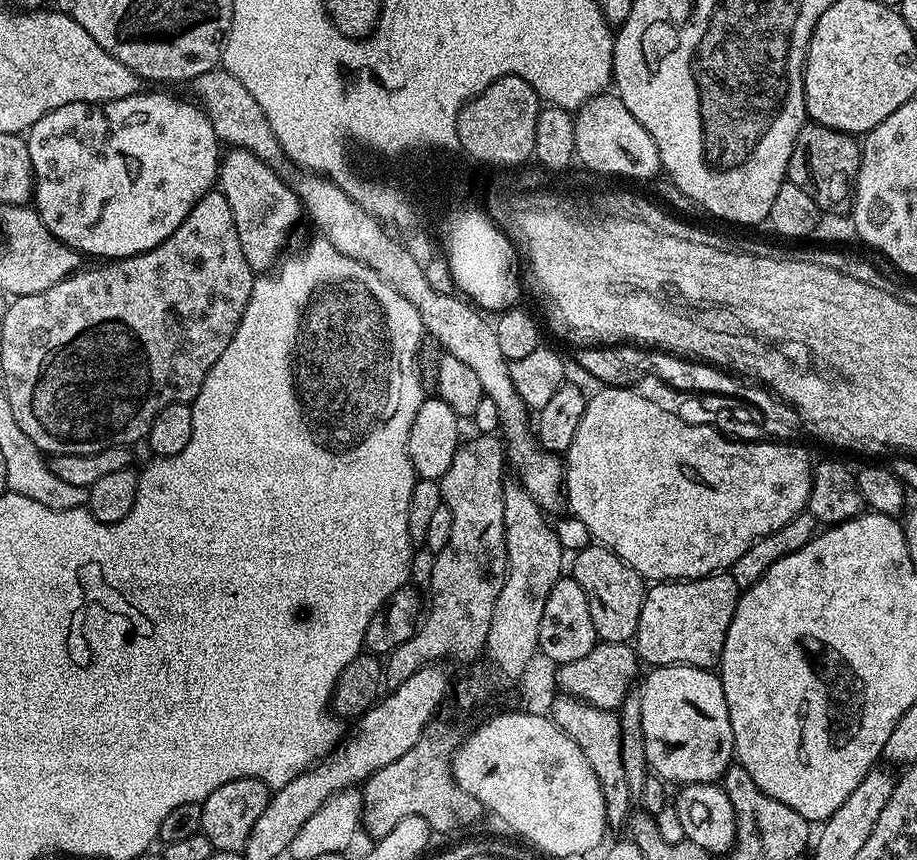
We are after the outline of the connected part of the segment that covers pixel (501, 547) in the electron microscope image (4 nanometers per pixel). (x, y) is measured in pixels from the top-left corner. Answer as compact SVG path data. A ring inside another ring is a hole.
M476 434L473 437L473 440L465 439L456 449L450 470L446 470L444 477L438 481L440 499L452 511L454 530L450 530L450 542L446 542L444 549L435 553L433 559L436 561L432 564L432 609L429 612L427 609L422 623L405 644L387 653L384 679L389 689L406 682L410 674L425 664L448 662L444 660L472 660L483 653L490 630L490 618L494 614L494 602L498 602L498 594L502 594L502 586L508 577L506 534L502 522L506 445L496 434Z

